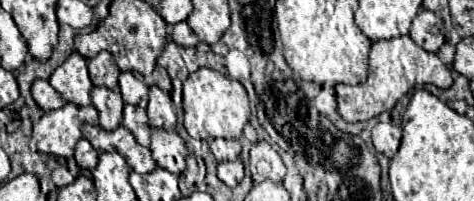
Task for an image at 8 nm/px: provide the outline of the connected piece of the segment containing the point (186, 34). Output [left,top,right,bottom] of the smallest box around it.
[171,22,199,48]

